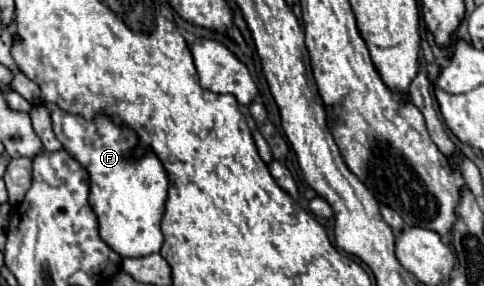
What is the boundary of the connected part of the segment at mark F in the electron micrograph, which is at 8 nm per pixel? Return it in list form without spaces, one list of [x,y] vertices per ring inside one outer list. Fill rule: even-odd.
[[[47,105],[53,109],[53,131],[57,139],[89,171],[89,203],[97,213],[101,239],[121,257],[147,257],[157,253],[163,245],[161,219],[169,187],[161,161],[153,153],[133,159],[131,151],[137,145],[137,135],[127,127],[115,125],[109,117],[99,115],[87,121],[61,111],[57,105]]]

